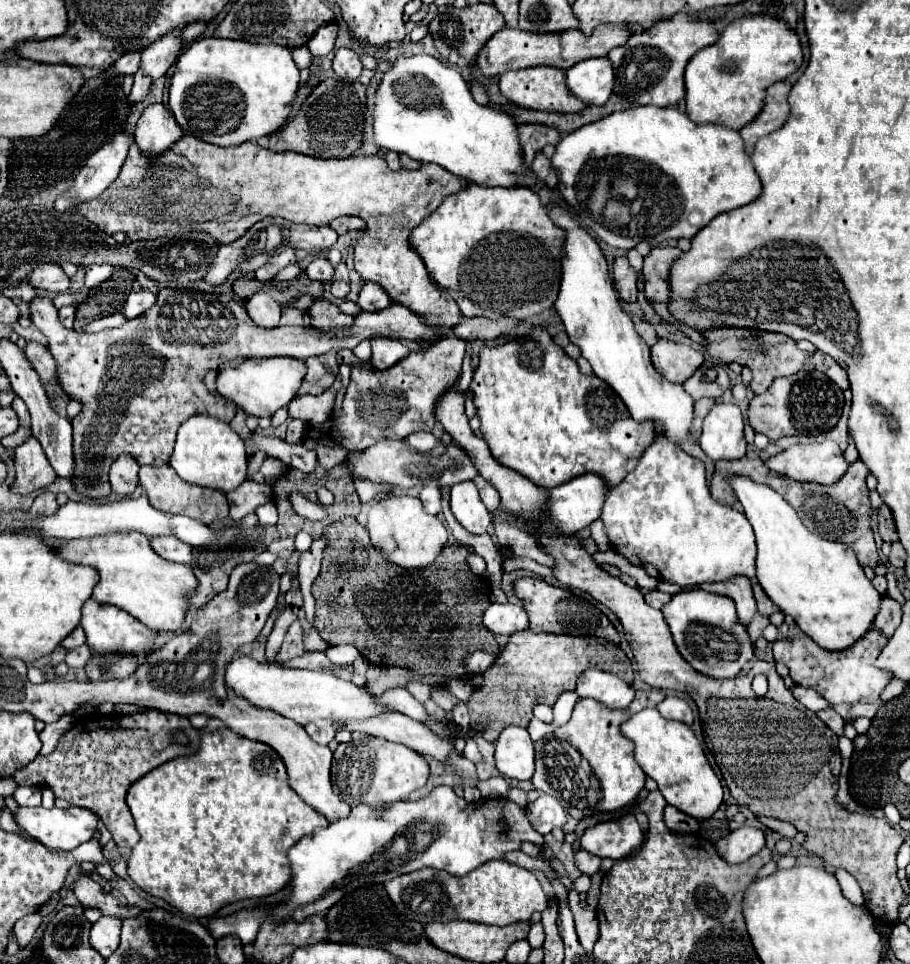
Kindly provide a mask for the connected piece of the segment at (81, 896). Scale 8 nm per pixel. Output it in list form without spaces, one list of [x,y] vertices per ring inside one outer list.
[[[82,875],[76,885],[74,885],[74,895],[78,897],[78,901],[82,903],[82,907],[94,907],[100,909],[102,915],[106,917],[120,917],[122,921],[126,917],[138,917],[138,913],[142,913],[140,907],[136,905],[120,905],[120,901],[116,897],[112,897],[110,893],[106,893],[96,881],[92,881],[88,875]]]

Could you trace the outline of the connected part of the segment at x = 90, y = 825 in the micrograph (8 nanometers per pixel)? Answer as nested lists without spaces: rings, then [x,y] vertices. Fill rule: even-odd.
[[[18,807],[18,811],[12,815],[16,825],[24,829],[32,839],[48,847],[50,851],[72,851],[84,841],[90,841],[96,833],[98,817],[82,807],[70,807],[70,809],[44,809],[44,807]]]

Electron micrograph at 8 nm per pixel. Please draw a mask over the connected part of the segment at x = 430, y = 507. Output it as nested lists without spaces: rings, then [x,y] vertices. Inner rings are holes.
[[[434,485],[422,489],[422,493],[420,493],[420,501],[422,501],[426,513],[430,513],[430,515],[438,515],[438,513],[442,511],[441,493],[438,487],[434,487]]]

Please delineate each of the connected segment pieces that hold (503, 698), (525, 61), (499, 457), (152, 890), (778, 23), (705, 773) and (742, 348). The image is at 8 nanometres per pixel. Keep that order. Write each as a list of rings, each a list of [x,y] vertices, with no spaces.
[[[530,629],[510,635],[508,645],[496,663],[484,673],[484,687],[474,691],[472,699],[468,701],[470,727],[476,729],[478,719],[488,719],[488,729],[484,733],[486,741],[496,741],[498,733],[502,733],[506,725],[528,727],[532,719],[532,707],[538,703],[552,707],[564,691],[576,689],[576,679],[588,667],[600,667],[632,683],[630,659],[616,643],[602,641],[598,637],[534,633]]]
[[[598,25],[590,37],[582,35],[580,31],[536,35],[522,29],[502,27],[498,33],[492,35],[492,39],[486,41],[486,45],[480,49],[476,63],[472,67],[474,69],[478,67],[484,77],[500,77],[504,71],[510,71],[510,69],[526,69],[526,67],[540,67],[540,65],[550,65],[550,67],[558,67],[566,71],[572,65],[580,63],[582,59],[606,57],[614,47],[624,45],[632,33],[634,31],[626,29],[624,25]]]
[[[534,327],[526,335],[514,337],[498,347],[482,347],[470,391],[476,415],[482,423],[482,437],[494,459],[516,469],[544,489],[554,489],[586,471],[598,473],[610,487],[614,487],[636,467],[638,459],[656,437],[652,421],[636,423],[612,387],[596,375],[580,373],[578,363],[570,359],[542,327]]]
[[[210,719],[208,727],[200,729],[200,739],[202,739],[202,747],[198,753],[190,755],[190,757],[176,757],[156,769],[152,769],[150,773],[146,773],[144,777],[140,777],[136,781],[134,787],[128,789],[128,807],[134,815],[136,821],[136,829],[140,833],[140,841],[136,843],[136,847],[132,847],[132,853],[128,857],[128,877],[146,893],[164,899],[166,903],[174,905],[176,909],[180,909],[186,915],[196,915],[196,917],[210,917],[214,915],[218,909],[222,909],[224,905],[242,901],[242,899],[262,899],[262,897],[270,897],[274,893],[278,893],[280,889],[286,887],[286,881],[290,881],[290,861],[286,861],[286,853],[292,845],[296,845],[302,837],[310,835],[314,829],[318,827],[326,827],[328,821],[326,817],[318,815],[310,805],[306,805],[296,791],[288,785],[288,775],[286,775],[286,767],[282,763],[282,759],[278,757],[278,753],[258,741],[246,739],[242,735],[236,735],[232,729],[228,729],[224,723]]]
[[[746,15],[732,21],[718,43],[698,51],[686,67],[686,113],[690,109],[690,119],[696,123],[718,123],[730,129],[742,129],[742,125],[754,121],[754,115],[762,111],[762,97],[766,89],[798,71],[802,65],[802,47],[796,31],[778,17],[754,17]]]
[[[644,709],[632,715],[622,727],[622,735],[634,741],[636,761],[648,777],[658,783],[660,793],[668,805],[684,811],[694,819],[712,817],[722,805],[722,785],[710,767],[702,745],[698,743],[694,731],[680,721],[666,721],[660,717],[658,709]]]
[[[722,327],[722,329],[712,329],[708,333],[704,333],[704,337],[708,339],[708,347],[706,351],[714,357],[720,359],[724,363],[730,361],[738,361],[744,367],[750,367],[754,377],[750,383],[750,389],[754,393],[764,393],[774,379],[778,377],[788,377],[794,375],[798,371],[822,371],[826,373],[840,389],[848,389],[848,377],[846,371],[826,353],[816,351],[816,353],[806,353],[800,351],[796,347],[796,341],[792,341],[786,335],[780,333],[766,333],[766,331],[758,331],[758,329],[734,329],[734,327]]]

